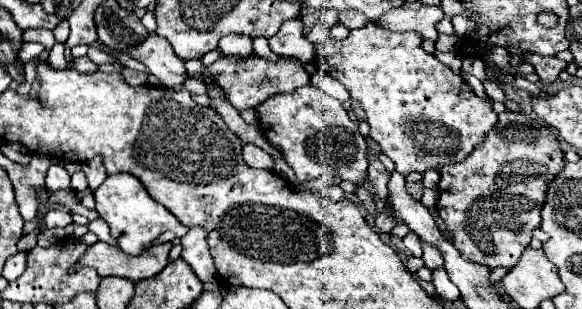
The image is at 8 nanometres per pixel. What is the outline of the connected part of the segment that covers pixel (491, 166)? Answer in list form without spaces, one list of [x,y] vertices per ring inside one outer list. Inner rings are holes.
[[[505,110],[497,116],[497,126],[485,134],[485,140],[479,142],[463,162],[441,168],[436,207],[445,222],[445,228],[453,234],[455,248],[465,260],[489,268],[513,268],[523,250],[529,248],[531,232],[541,226],[541,208],[545,204],[547,186],[563,170],[565,158],[555,132],[541,122],[541,118],[531,118],[525,112],[513,110]],[[507,136],[525,136],[525,140],[511,140]]]

